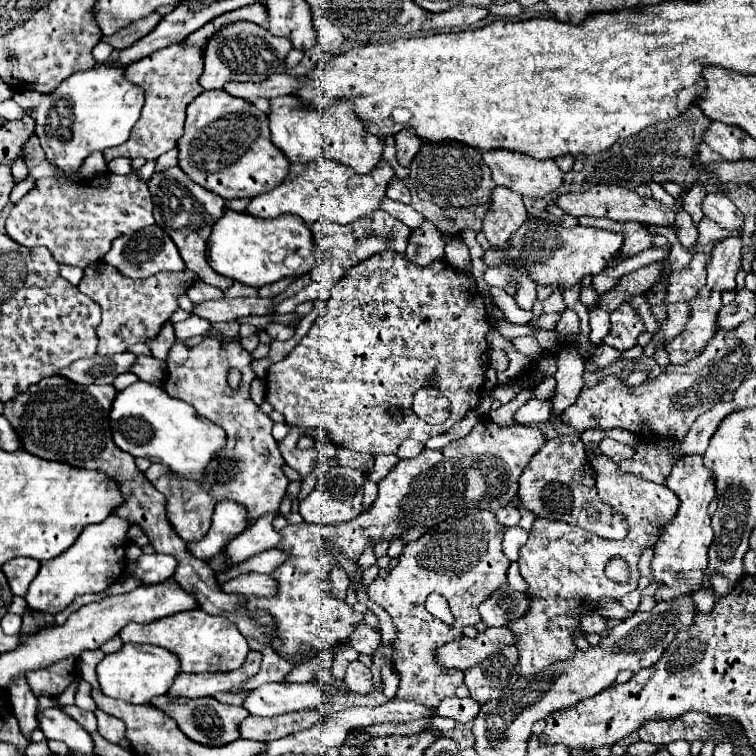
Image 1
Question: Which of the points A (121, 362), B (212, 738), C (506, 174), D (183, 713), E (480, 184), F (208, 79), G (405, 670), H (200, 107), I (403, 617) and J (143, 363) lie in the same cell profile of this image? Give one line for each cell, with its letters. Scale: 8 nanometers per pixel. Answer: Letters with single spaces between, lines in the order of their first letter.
A
B D
C
E
F
G I
H
J

